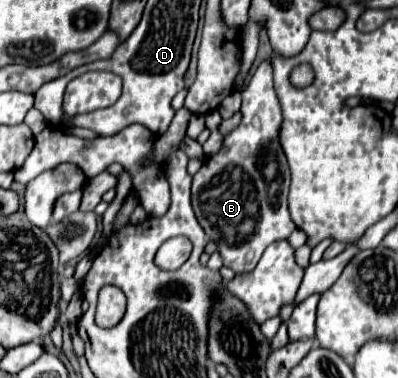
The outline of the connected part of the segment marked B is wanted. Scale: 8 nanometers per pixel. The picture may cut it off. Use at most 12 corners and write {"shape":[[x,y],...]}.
{"shape":[[268,59],[240,125],[192,179],[224,265],[250,273],[296,229]]}

